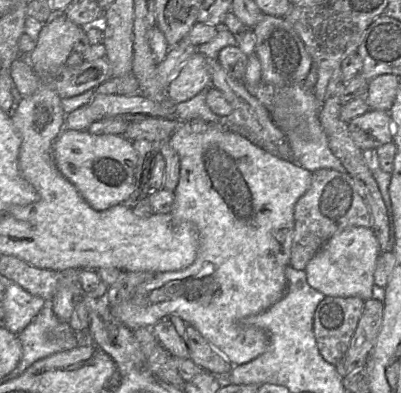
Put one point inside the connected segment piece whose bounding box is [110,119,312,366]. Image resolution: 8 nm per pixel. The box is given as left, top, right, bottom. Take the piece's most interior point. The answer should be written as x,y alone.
241,198

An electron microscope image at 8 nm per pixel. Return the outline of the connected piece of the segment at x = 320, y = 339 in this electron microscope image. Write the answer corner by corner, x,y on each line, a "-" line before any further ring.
325,296
317,306
313,330
318,350
326,362
336,365
347,351
364,303
359,297

